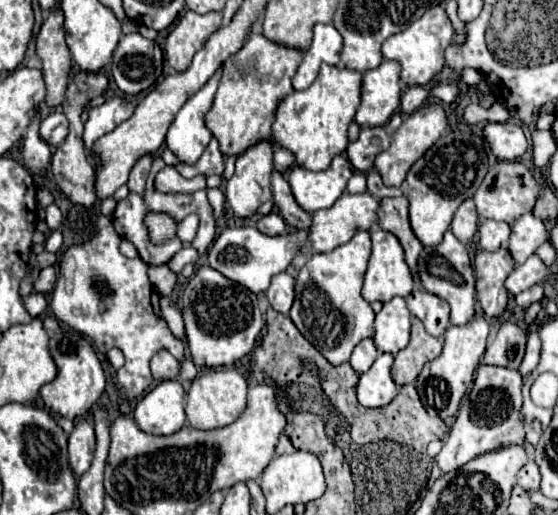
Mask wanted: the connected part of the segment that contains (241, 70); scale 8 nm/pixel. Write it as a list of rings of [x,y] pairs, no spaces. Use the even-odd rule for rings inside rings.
[[[257,30],[249,34],[249,40],[237,54],[225,60],[223,78],[215,102],[207,114],[207,126],[219,140],[221,152],[225,156],[241,154],[245,148],[273,138],[273,110],[277,110],[277,104],[281,104],[281,100],[293,92],[291,78],[301,60],[301,50],[267,40]]]

